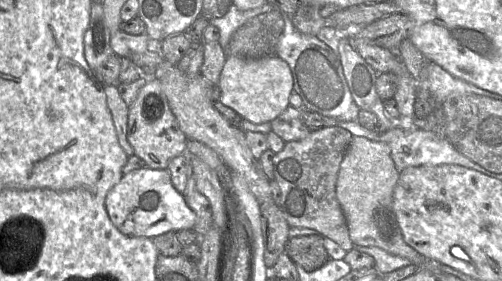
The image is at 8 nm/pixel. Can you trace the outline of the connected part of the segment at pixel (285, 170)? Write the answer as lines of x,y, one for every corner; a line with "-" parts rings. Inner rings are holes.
338,125
324,127
311,131
301,140
286,142
273,159
274,179
281,191
279,207
290,227
314,229
347,252
355,245
350,239
348,225
336,197
336,183
352,137
352,133

